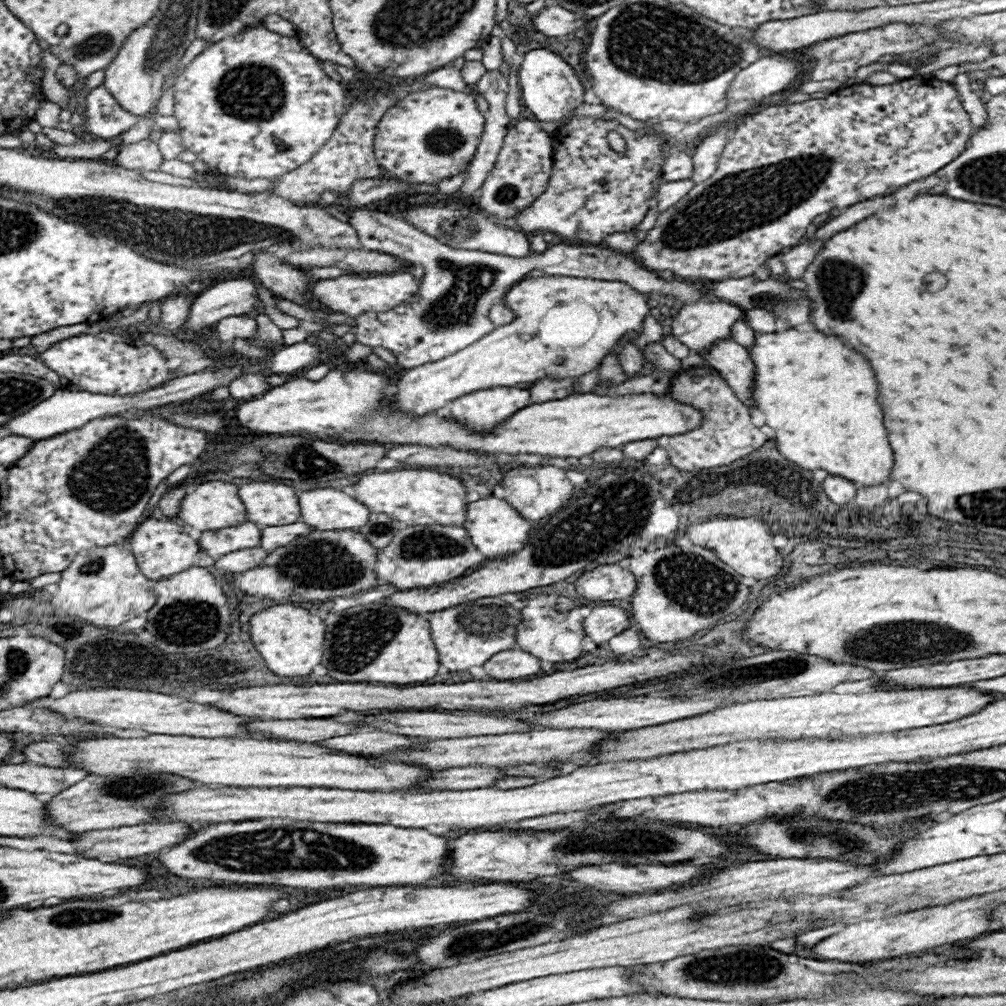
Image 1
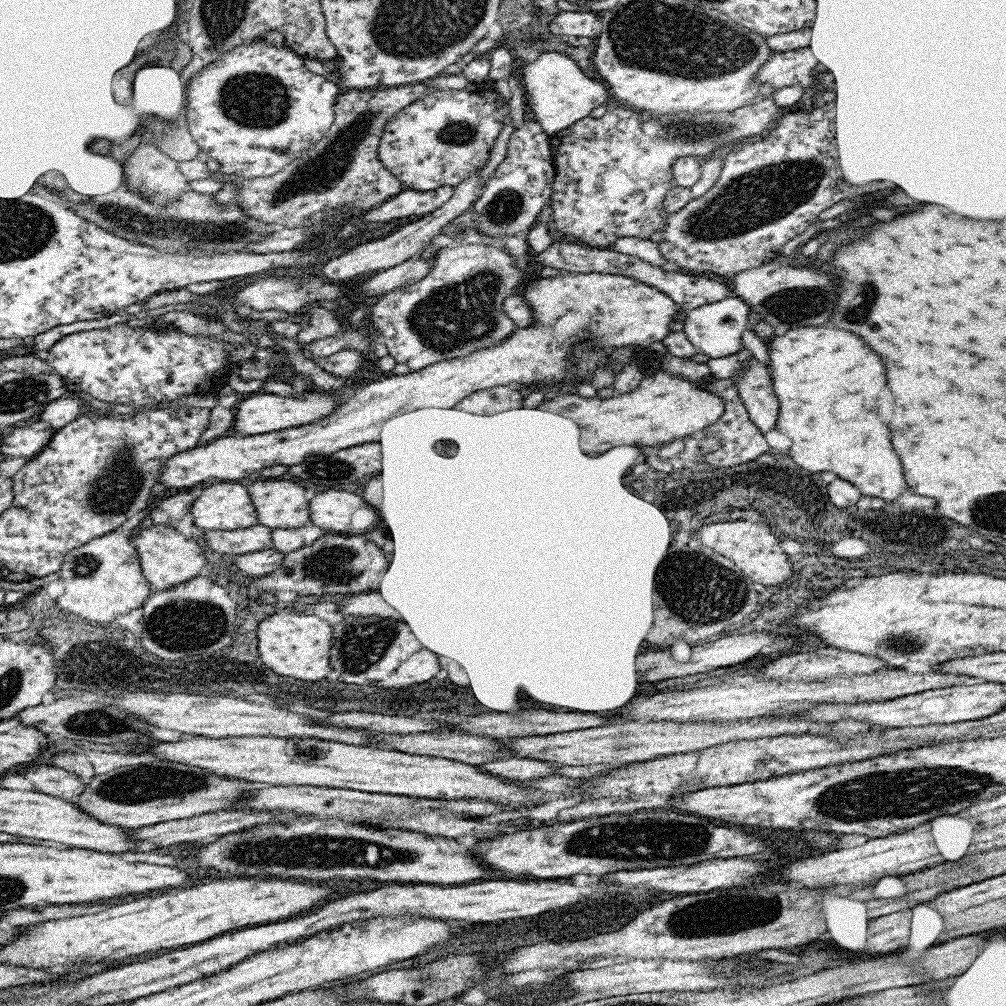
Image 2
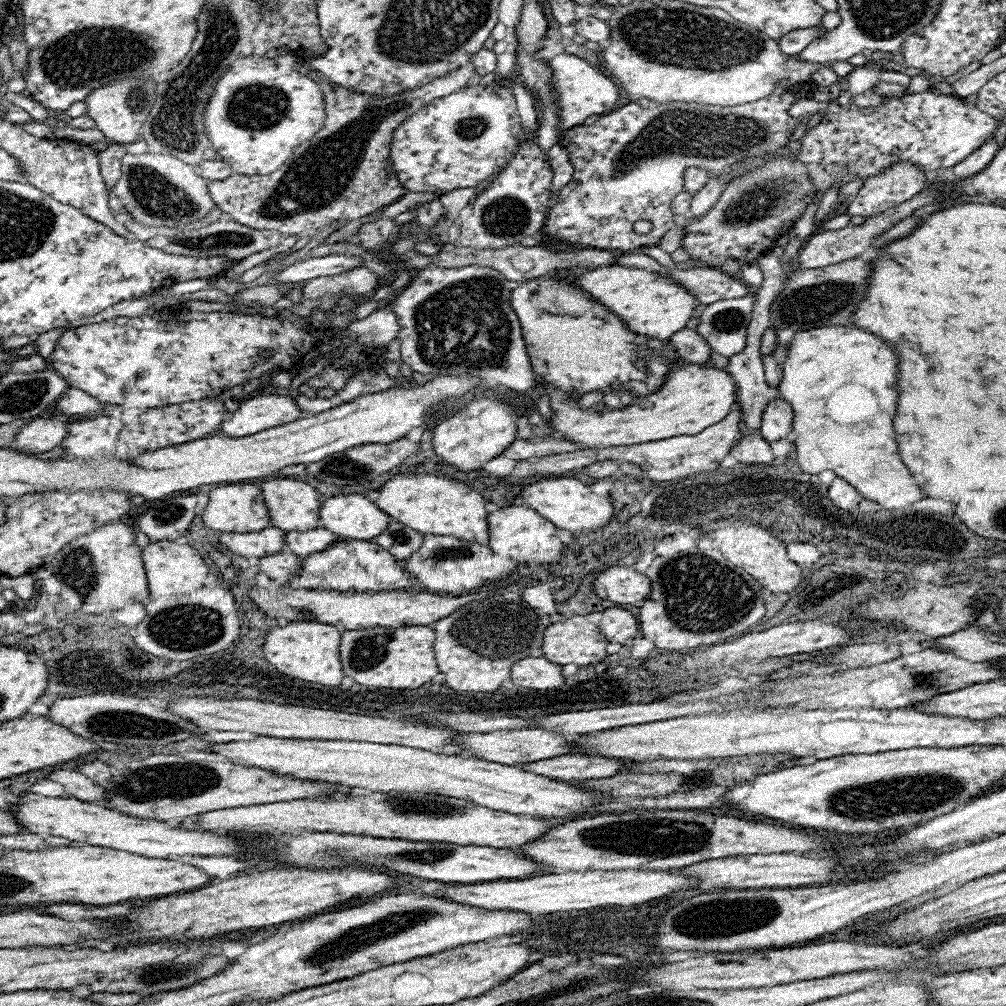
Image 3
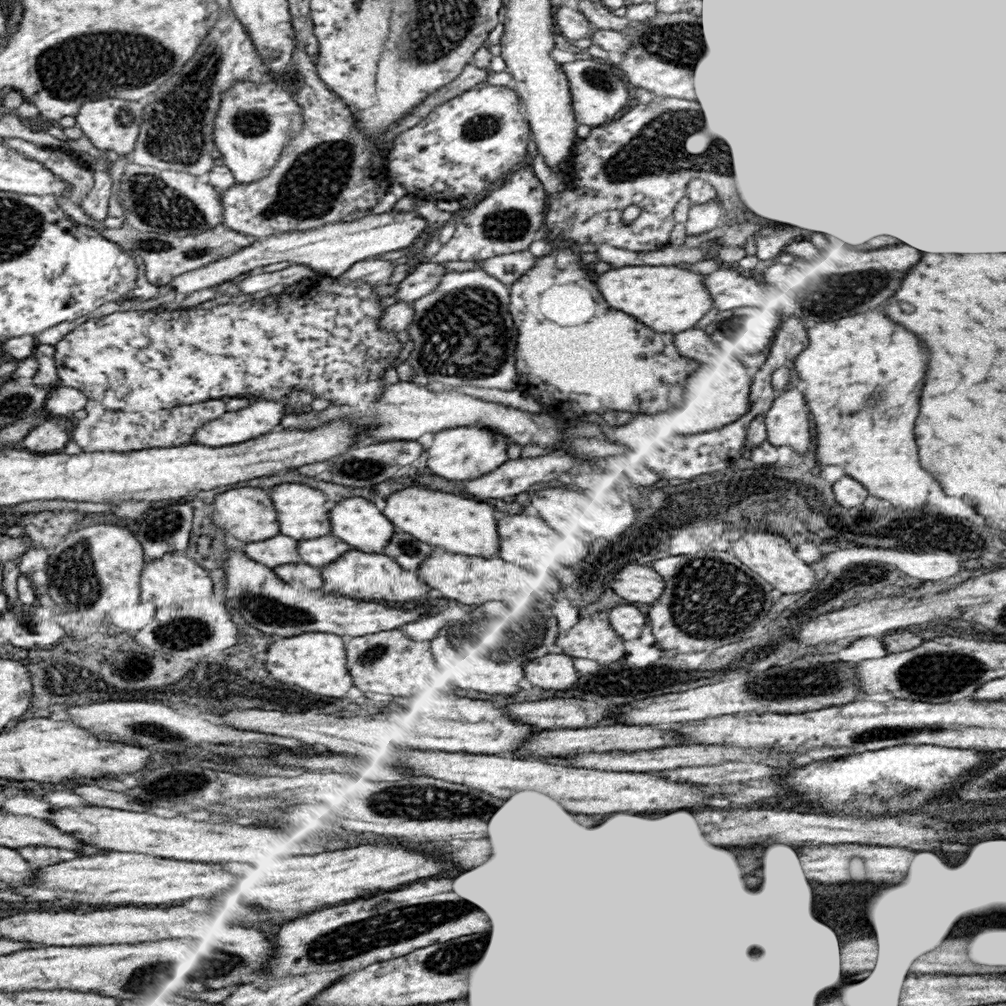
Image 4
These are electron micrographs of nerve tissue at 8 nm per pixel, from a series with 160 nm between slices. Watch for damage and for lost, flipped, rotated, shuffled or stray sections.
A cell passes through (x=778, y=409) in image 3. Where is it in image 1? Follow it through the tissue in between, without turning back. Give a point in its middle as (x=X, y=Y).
(x=731, y=360)

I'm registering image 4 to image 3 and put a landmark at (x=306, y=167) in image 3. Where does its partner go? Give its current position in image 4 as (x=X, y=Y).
(x=302, y=172)

